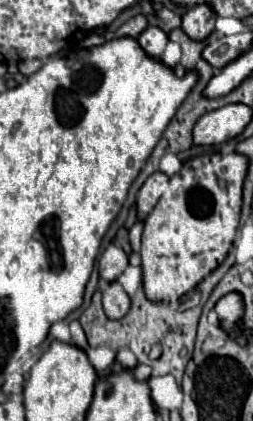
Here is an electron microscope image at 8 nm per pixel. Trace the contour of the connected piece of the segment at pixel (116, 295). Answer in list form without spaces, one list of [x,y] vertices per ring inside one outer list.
[[[115,280],[109,282],[103,290],[103,308],[109,318],[123,318],[129,310],[129,294],[123,290],[123,286]]]

